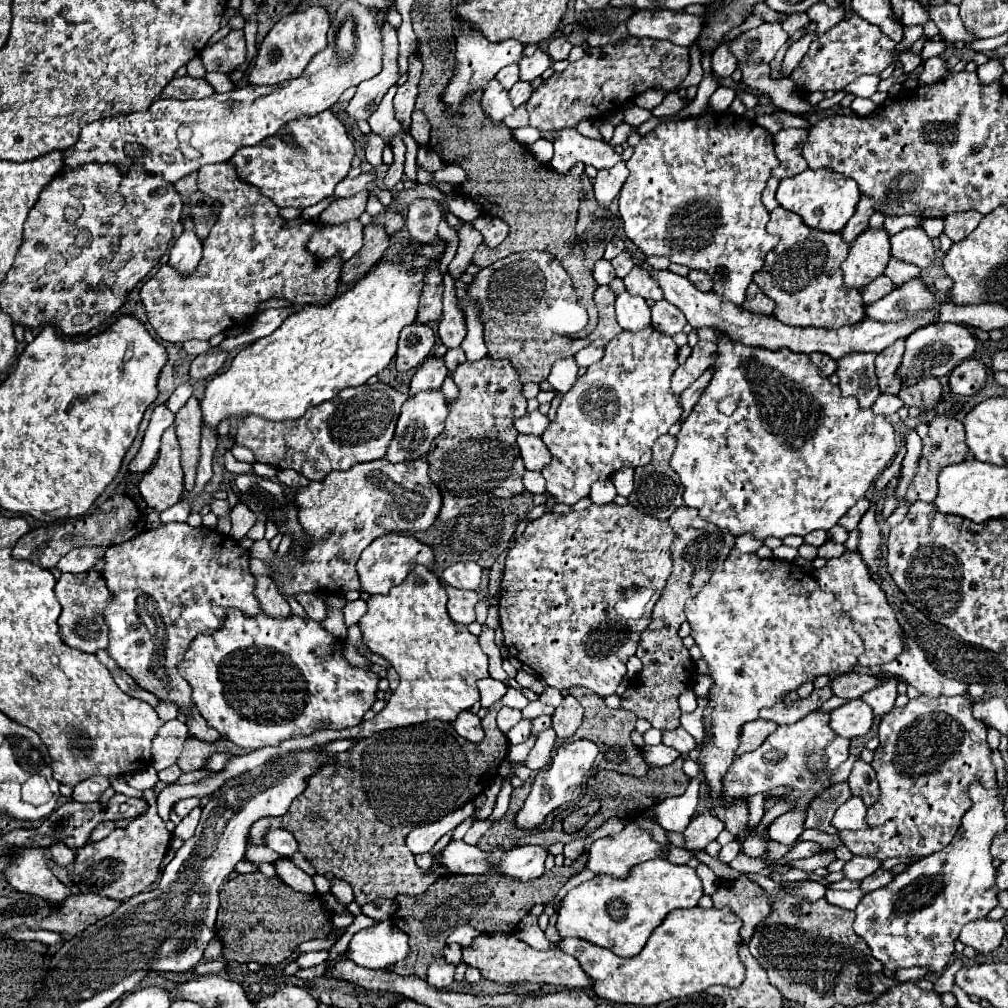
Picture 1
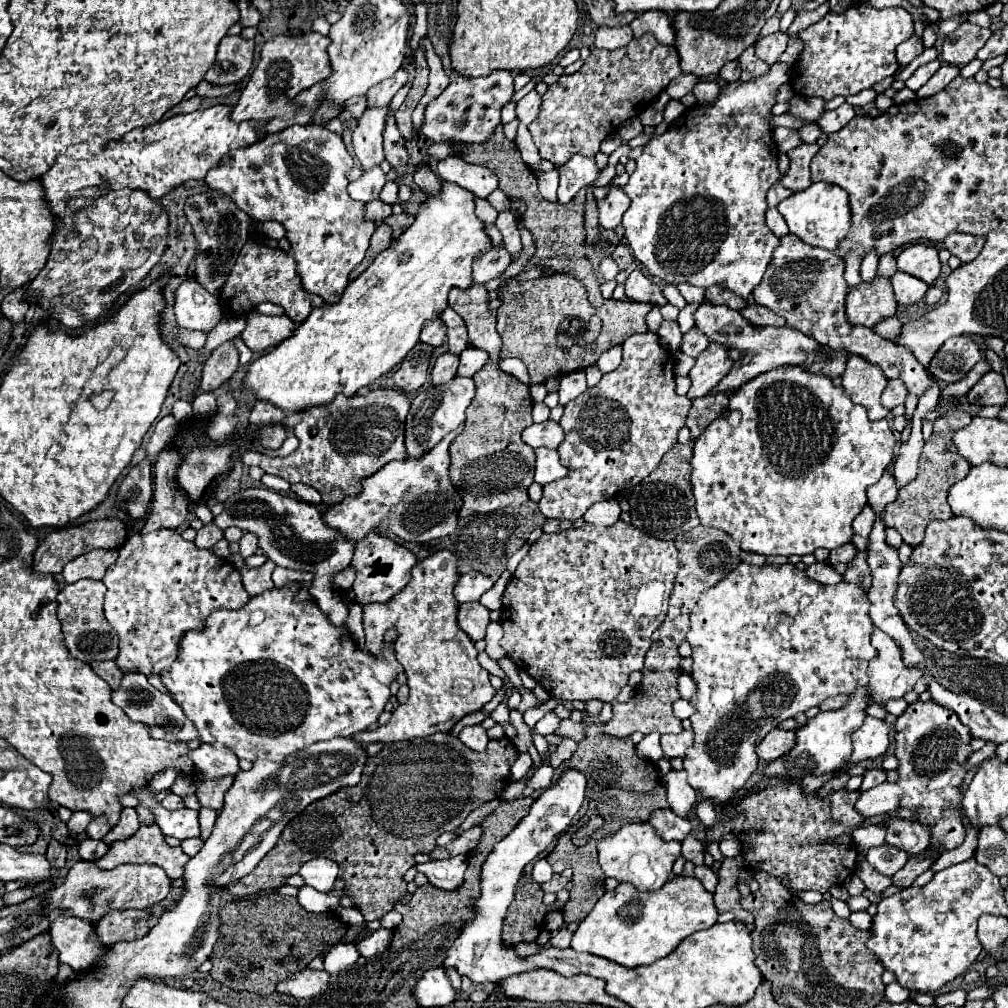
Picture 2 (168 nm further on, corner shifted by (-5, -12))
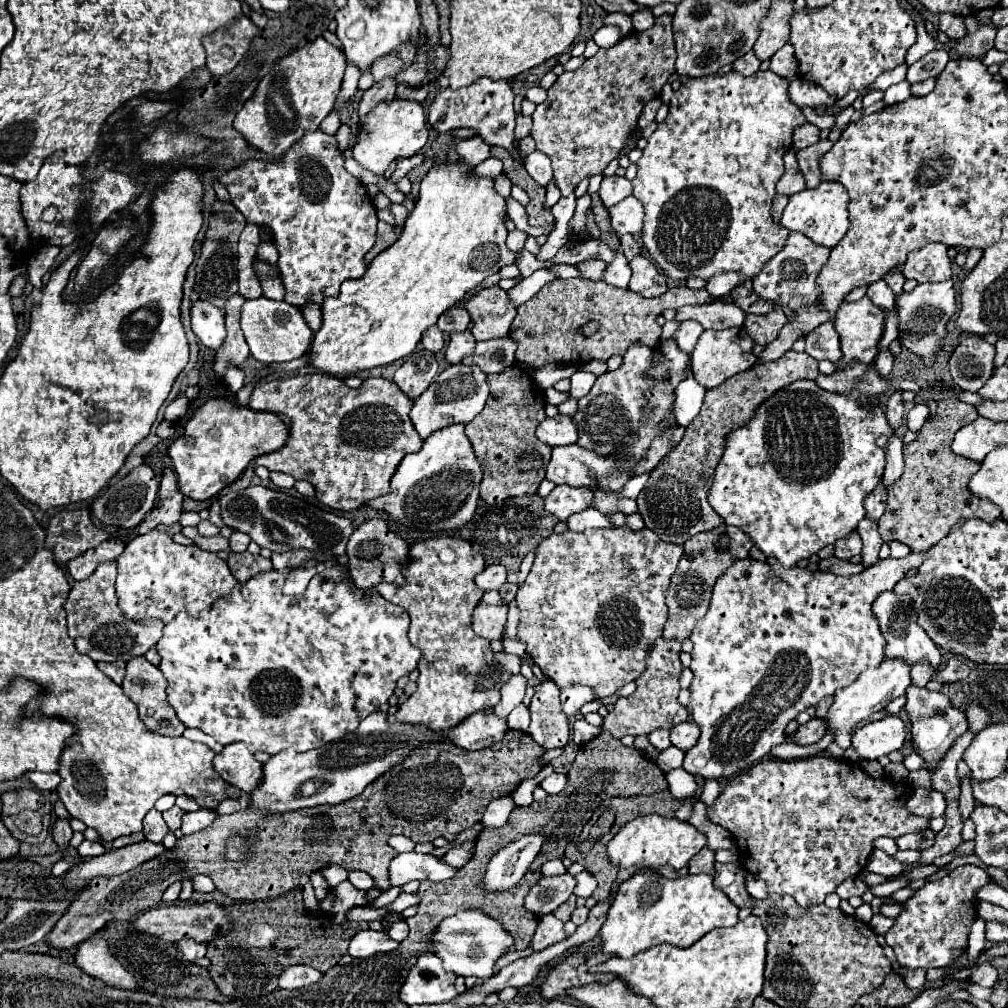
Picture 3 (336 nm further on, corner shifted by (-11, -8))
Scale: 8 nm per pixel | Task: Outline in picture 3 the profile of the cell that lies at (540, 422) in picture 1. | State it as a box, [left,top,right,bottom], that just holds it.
[535,415,577,447]

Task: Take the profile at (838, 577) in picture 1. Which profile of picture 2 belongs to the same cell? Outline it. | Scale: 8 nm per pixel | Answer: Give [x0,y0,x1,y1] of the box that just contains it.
[845,551,871,591]

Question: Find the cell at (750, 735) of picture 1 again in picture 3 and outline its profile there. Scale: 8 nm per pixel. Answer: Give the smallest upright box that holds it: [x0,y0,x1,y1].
[787,719,825,745]

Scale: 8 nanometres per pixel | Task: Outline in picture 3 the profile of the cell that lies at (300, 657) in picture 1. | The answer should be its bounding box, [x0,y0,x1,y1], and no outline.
[155,563,421,755]

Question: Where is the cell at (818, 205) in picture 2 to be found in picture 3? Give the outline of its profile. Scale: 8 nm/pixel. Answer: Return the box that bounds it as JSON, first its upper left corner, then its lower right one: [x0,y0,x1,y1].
[781,181,849,247]

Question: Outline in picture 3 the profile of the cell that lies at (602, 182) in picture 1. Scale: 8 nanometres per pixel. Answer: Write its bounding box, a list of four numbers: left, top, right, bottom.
[607,195,643,235]

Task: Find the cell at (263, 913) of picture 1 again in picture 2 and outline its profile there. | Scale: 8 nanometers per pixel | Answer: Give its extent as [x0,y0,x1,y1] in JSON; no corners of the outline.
[209,891,347,995]

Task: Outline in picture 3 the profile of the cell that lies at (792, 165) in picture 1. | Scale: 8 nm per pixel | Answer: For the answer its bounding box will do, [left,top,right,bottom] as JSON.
[797,141,833,189]

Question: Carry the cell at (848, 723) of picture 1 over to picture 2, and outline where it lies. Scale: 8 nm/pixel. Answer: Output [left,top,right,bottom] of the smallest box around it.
[847,717,889,769]

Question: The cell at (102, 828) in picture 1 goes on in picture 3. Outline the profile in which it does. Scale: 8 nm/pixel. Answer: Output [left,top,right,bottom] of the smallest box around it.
[77,839,105,857]

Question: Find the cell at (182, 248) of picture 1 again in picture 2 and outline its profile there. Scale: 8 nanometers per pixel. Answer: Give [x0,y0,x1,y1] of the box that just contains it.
[175,279,223,333]

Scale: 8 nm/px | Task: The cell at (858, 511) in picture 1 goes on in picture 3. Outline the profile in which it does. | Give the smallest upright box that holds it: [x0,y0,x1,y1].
[863,483,887,521]

